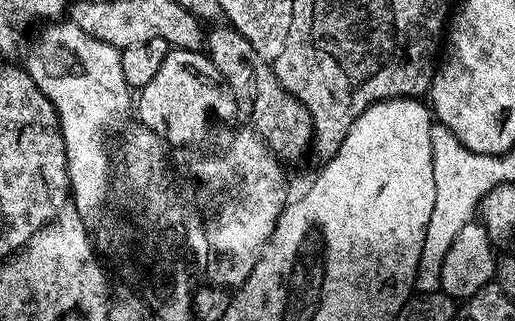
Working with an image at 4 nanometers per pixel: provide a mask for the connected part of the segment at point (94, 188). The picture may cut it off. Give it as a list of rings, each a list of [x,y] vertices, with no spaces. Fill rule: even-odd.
[[[70,19],[41,29],[44,29],[40,33],[41,41],[29,47],[22,65],[30,79],[34,79],[38,91],[56,109],[68,164],[70,201],[78,215],[88,219],[107,202],[110,149],[108,153],[106,137],[130,113],[134,93],[122,73],[121,50],[86,35]]]

